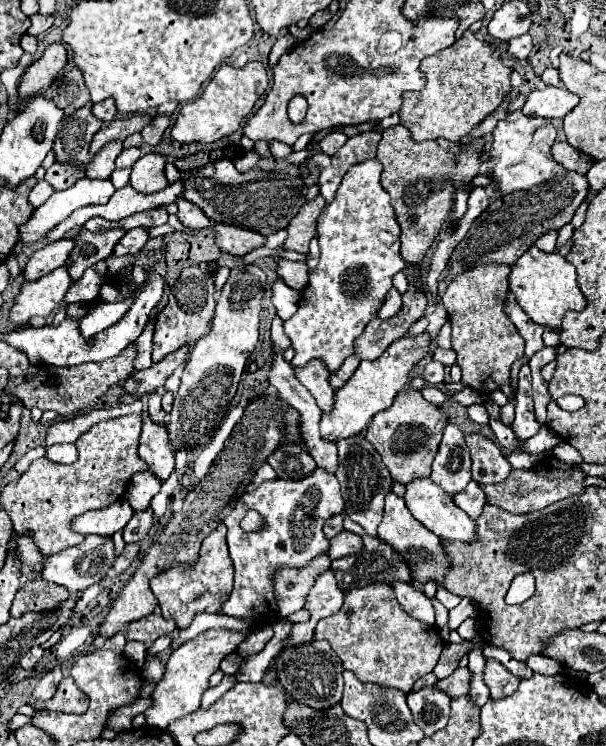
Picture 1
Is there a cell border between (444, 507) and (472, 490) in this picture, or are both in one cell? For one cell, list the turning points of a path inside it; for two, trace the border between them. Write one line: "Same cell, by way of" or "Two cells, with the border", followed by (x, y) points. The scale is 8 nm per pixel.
Two cells, with the border (453, 497), (454, 504), (456, 504), (458, 508), (464, 510), (464, 512), (466, 512), (466, 514), (470, 518), (472, 518), (472, 520), (476, 521)

